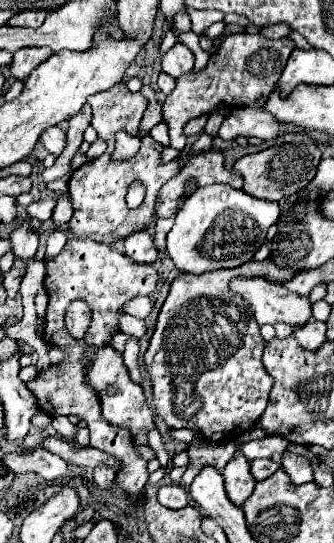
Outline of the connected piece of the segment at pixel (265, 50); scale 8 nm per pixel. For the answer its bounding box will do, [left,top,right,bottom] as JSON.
[165,33,295,151]

